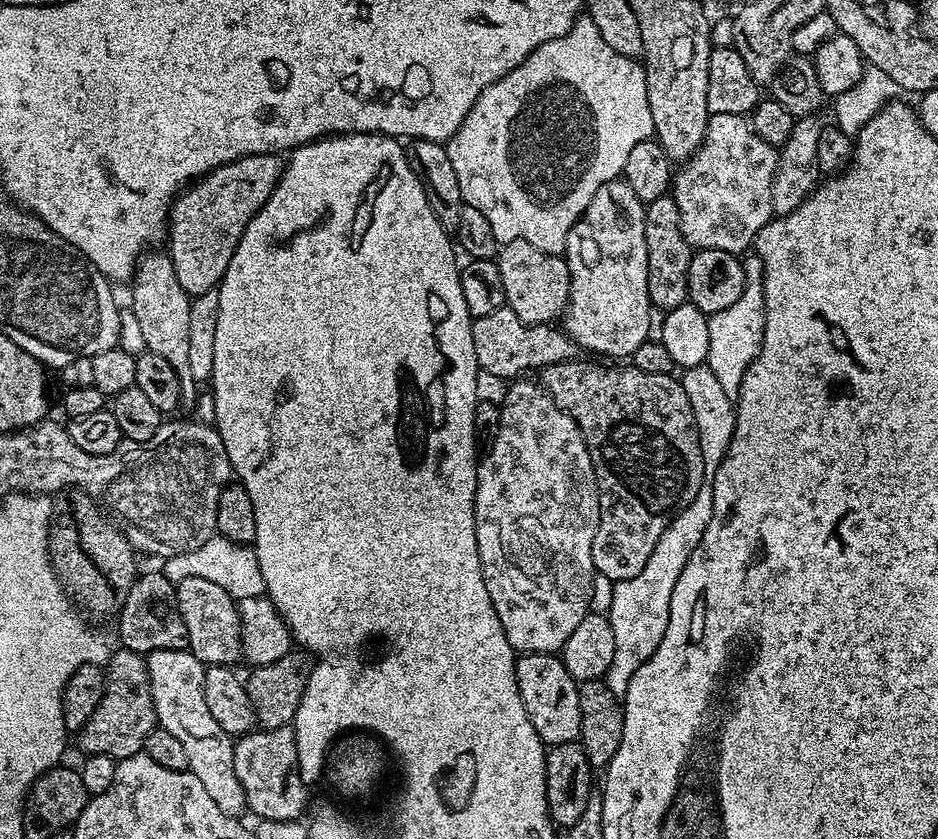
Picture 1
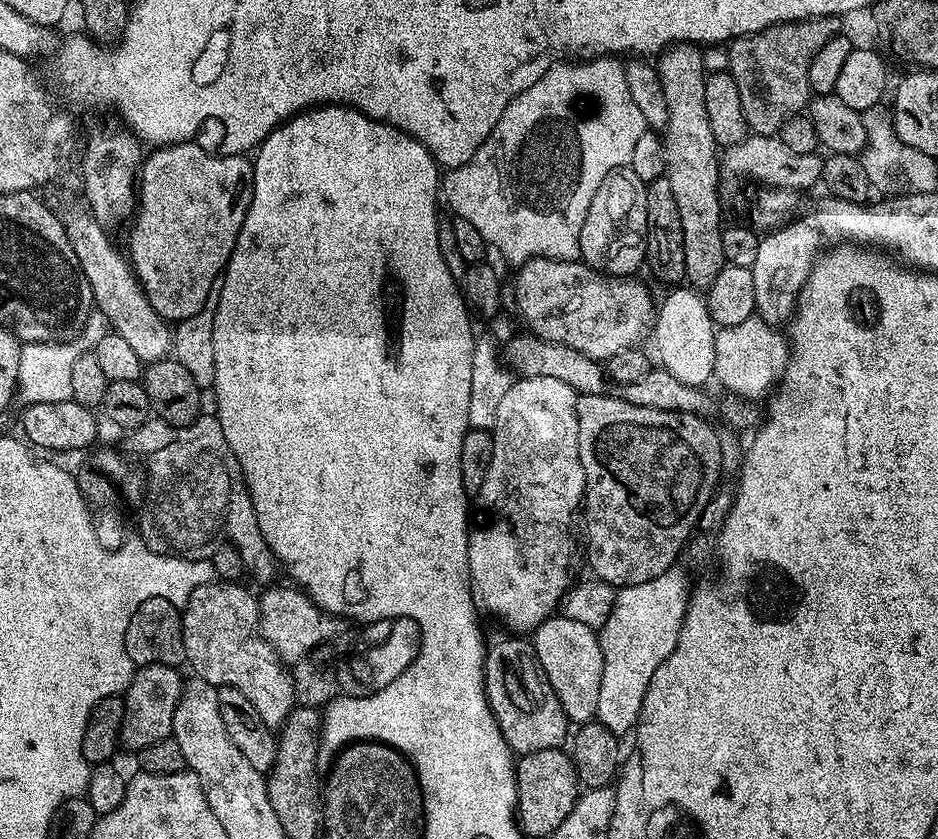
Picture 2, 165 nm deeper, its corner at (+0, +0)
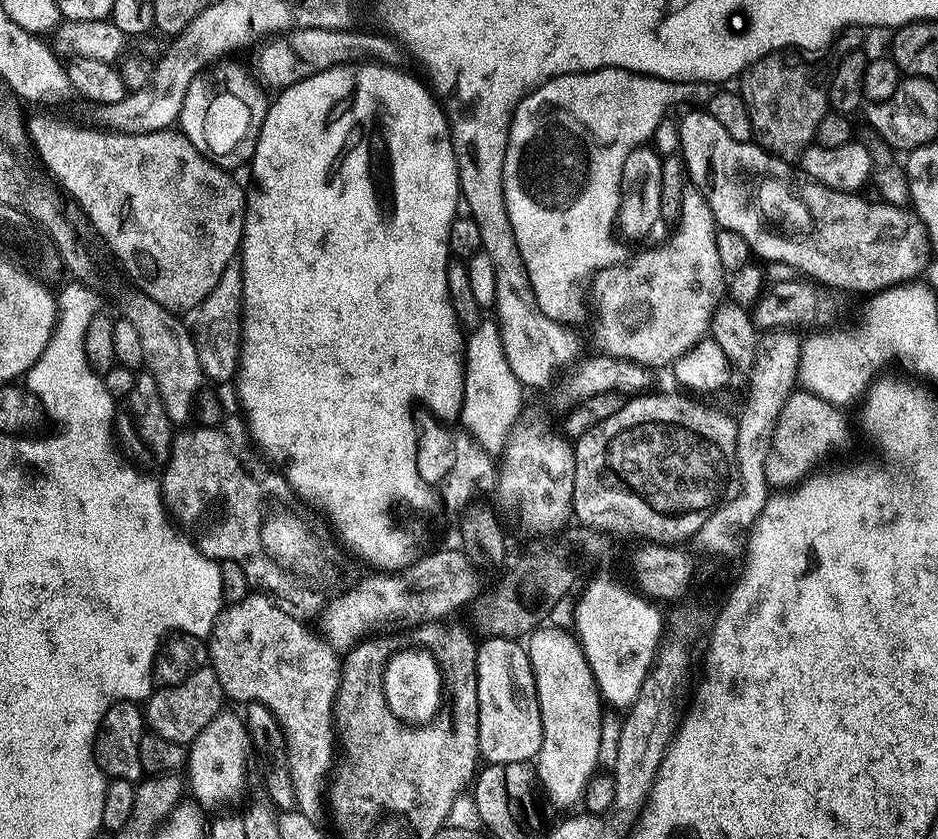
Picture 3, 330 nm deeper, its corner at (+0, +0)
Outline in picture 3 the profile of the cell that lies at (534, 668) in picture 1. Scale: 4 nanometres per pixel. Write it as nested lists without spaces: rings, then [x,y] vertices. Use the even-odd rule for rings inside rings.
[[[489,636],[481,639],[477,650],[478,742],[479,755],[488,764],[522,764],[535,761],[542,746],[542,718],[536,697],[536,679],[528,649],[519,639]]]

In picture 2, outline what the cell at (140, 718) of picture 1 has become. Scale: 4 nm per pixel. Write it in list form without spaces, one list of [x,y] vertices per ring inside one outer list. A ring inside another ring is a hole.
[[[145,664],[133,671],[128,691],[123,693],[124,717],[120,739],[125,749],[139,750],[154,746],[154,742],[162,742],[172,736],[174,712],[178,710],[186,683],[185,677],[180,677],[178,673],[176,668],[165,664]]]

